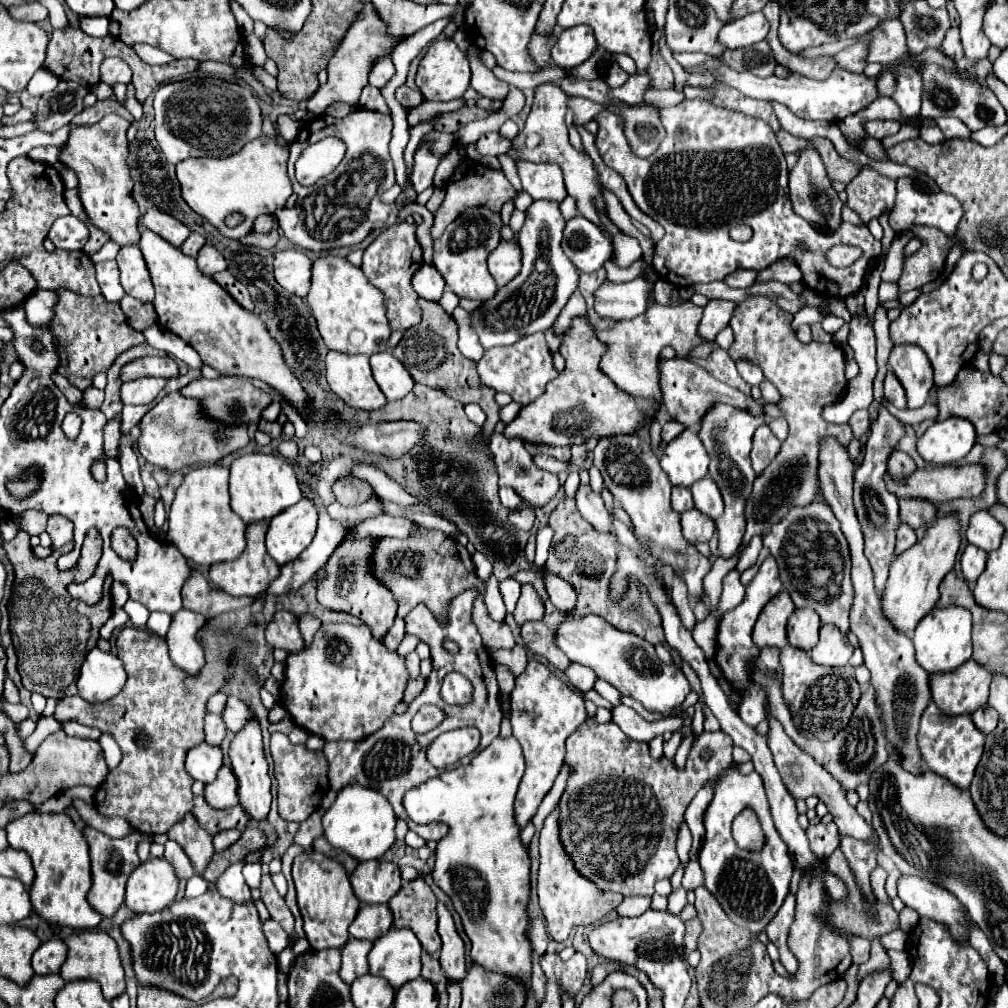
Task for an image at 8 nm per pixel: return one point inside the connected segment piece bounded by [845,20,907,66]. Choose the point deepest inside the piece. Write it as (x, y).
(888, 46)

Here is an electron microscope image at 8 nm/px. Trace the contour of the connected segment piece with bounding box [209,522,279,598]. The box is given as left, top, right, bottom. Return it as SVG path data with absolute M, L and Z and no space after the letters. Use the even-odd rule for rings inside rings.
M253 522L247 526L247 548L245 552L237 558L237 560L231 560L231 562L219 562L219 564L213 564L211 570L209 570L209 576L211 576L211 582L231 594L231 596L259 596L263 594L269 584L279 576L279 564L275 564L275 560L267 554L267 548L265 548L265 532L267 532L267 522Z

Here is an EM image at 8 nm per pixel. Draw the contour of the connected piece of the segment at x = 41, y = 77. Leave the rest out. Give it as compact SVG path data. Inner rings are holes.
M43 68L35 72L35 76L29 80L29 86L27 90L33 94L33 96L41 96L43 92L49 92L49 90L55 90L55 86L59 84L59 78L51 76L49 72L45 72Z

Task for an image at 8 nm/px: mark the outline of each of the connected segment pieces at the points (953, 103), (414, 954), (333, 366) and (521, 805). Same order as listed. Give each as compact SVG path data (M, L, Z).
M921 64L919 74L923 76L923 104L921 116L923 118L937 118L937 116L955 116L959 118L971 132L977 132L985 126L1001 126L1007 122L1005 108L993 94L993 90L977 80L961 78L959 72L945 70L939 64Z
M391 928L385 936L373 942L369 952L371 974L383 976L397 990L401 984L419 978L421 974L421 942L407 928Z
M329 352L325 362L327 382L345 404L359 410L379 410L387 404L387 398L373 380L367 356Z
M529 660L527 668L517 676L515 690L511 692L511 726L515 738L523 746L527 770L519 784L515 798L515 822L525 828L537 814L537 808L545 794L551 790L565 756L565 740L569 732L577 730L587 720L581 694L557 678L547 666L537 660Z

